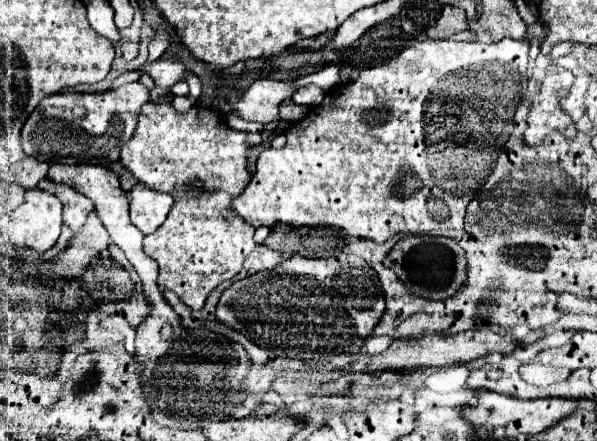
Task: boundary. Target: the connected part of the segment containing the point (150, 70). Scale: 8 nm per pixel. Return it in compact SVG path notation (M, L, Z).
M155 60L155 62L145 62L143 68L139 72L135 72L135 76L141 74L149 74L157 86L161 88L171 88L173 84L177 84L179 80L185 80L185 74L189 70L179 64L179 62L169 62L169 60Z

